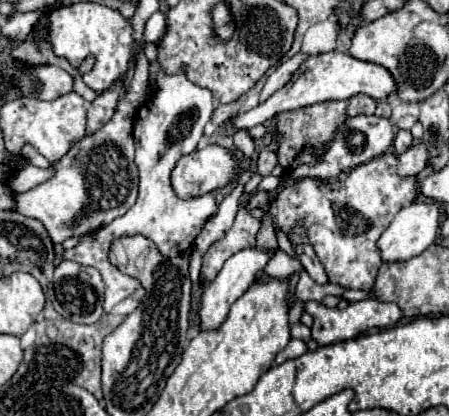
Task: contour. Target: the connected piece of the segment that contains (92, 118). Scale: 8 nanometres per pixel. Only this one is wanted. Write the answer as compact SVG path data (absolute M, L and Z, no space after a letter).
M106 89L92 101L86 113L86 135L92 135L94 131L98 131L102 125L106 125L112 119L118 107L118 97L120 95L116 89Z

